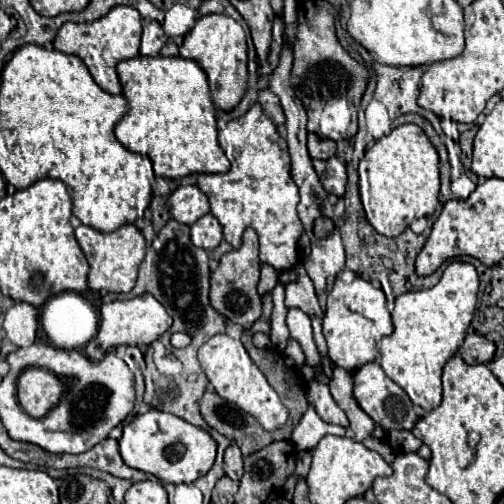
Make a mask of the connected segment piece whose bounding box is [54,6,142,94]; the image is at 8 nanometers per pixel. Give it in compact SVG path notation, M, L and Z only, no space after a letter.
M114 6L106 16L94 20L94 22L66 22L56 38L54 48L64 54L74 54L82 58L82 62L88 66L94 82L110 92L110 94L122 94L122 86L116 74L116 64L120 60L128 60L138 56L140 50L140 34L142 34L142 18L140 12L132 6Z

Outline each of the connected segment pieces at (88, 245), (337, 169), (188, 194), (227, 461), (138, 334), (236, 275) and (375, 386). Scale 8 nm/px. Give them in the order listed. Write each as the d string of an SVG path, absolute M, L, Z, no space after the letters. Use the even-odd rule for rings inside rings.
M124 224L114 232L98 232L90 226L76 228L76 240L86 254L90 264L88 286L92 290L108 290L108 292L130 292L136 284L138 266L146 254L146 240L142 232L134 224Z
M314 160L314 170L328 194L344 196L346 190L346 166L340 160Z
M180 186L168 198L168 210L180 224L194 224L198 218L210 212L210 204L198 186Z
M230 444L224 452L224 472L226 476L230 476L234 482L238 482L242 478L242 452L236 444Z
M142 294L132 300L114 300L110 304L104 304L100 308L100 328L96 338L92 338L86 346L86 354L92 360L100 360L106 350L116 346L150 346L154 340L158 340L168 328L172 326L172 316L166 312L166 308L152 296Z
M252 228L244 232L242 246L232 250L220 258L218 268L210 276L210 304L230 322L240 324L244 328L252 326L262 314L262 298L256 292L256 284L260 280L260 260L258 260L258 236Z
M368 362L364 364L362 368L358 368L354 372L354 398L356 402L360 404L360 408L380 426L384 426L386 430L392 430L392 428L400 428L400 430L412 430L418 416L414 412L414 406L412 406L412 400L408 398L408 394L396 384L392 382L380 364L376 362Z

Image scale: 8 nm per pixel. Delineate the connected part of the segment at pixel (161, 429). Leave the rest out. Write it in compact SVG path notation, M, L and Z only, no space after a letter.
M148 410L146 414L136 416L124 428L124 434L120 440L120 454L128 466L154 474L162 482L190 484L212 468L212 462L216 458L216 442L206 430L174 414Z

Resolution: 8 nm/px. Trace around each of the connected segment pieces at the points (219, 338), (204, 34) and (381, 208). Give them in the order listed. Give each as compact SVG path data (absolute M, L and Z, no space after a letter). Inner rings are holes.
M216 334L212 336L200 350L198 350L198 362L208 376L210 384L214 390L230 404L236 404L236 407L243 412L252 414L260 426L268 432L278 430L286 424L288 420L288 410L280 402L278 394L272 390L264 374L258 370L258 366L250 360L248 352L244 350L242 342L236 338L230 338L228 334Z
M208 14L200 16L196 26L184 36L180 46L180 56L198 62L198 66L206 72L212 100L222 110L232 110L238 106L246 92L248 70L246 70L246 34L244 28L226 14Z
M402 124L374 142L360 160L360 198L368 222L382 236L402 234L412 220L434 214L440 194L438 152L416 124Z

